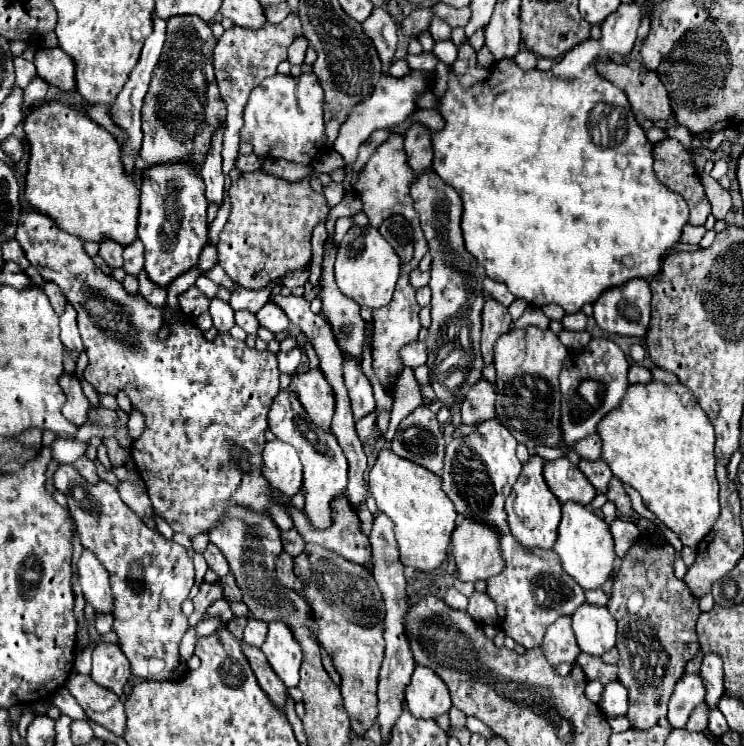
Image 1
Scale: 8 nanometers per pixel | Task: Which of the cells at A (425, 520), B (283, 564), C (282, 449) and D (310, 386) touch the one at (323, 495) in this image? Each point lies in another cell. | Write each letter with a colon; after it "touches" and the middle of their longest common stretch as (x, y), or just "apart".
A: apart
B: apart
C: touches (297, 455)
D: touches (307, 412)

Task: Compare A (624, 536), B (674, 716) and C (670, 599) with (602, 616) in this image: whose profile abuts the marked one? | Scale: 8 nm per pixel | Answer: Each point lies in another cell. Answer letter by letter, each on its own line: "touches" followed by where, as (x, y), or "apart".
A: apart
B: apart
C: touches (616, 624)

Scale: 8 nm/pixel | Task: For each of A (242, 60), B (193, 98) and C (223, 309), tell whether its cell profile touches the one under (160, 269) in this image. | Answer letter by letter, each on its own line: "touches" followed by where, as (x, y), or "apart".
A: touches (207, 233)
B: touches (174, 163)
C: apart

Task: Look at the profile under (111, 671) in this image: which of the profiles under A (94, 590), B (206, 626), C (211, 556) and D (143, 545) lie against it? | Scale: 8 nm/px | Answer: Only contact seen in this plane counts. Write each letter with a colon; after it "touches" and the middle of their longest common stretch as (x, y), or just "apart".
A: apart
B: apart
C: apart
D: touches (127, 661)

